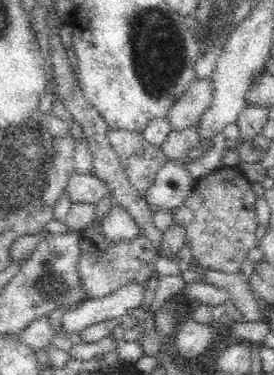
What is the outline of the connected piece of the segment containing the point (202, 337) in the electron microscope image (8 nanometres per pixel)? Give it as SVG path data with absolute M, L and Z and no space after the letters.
M184 319L178 328L172 344L175 354L194 358L208 354L213 349L213 328L210 325L197 324L192 319Z

